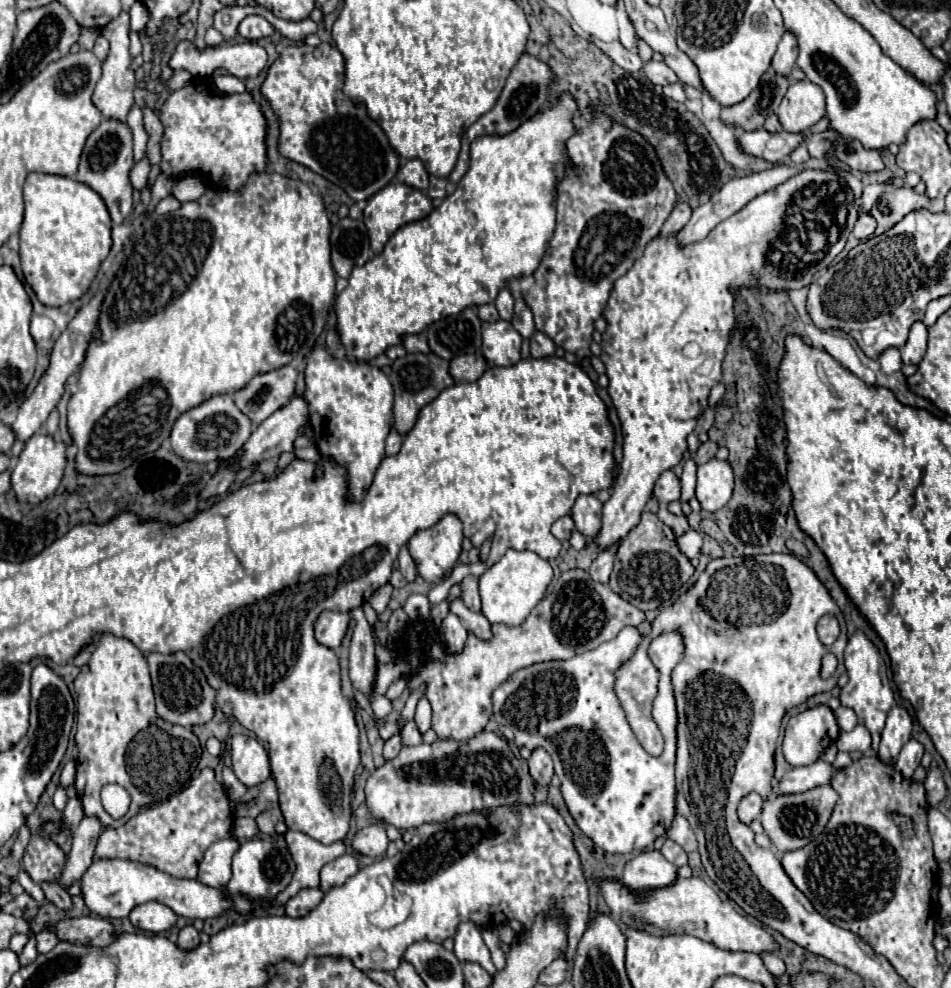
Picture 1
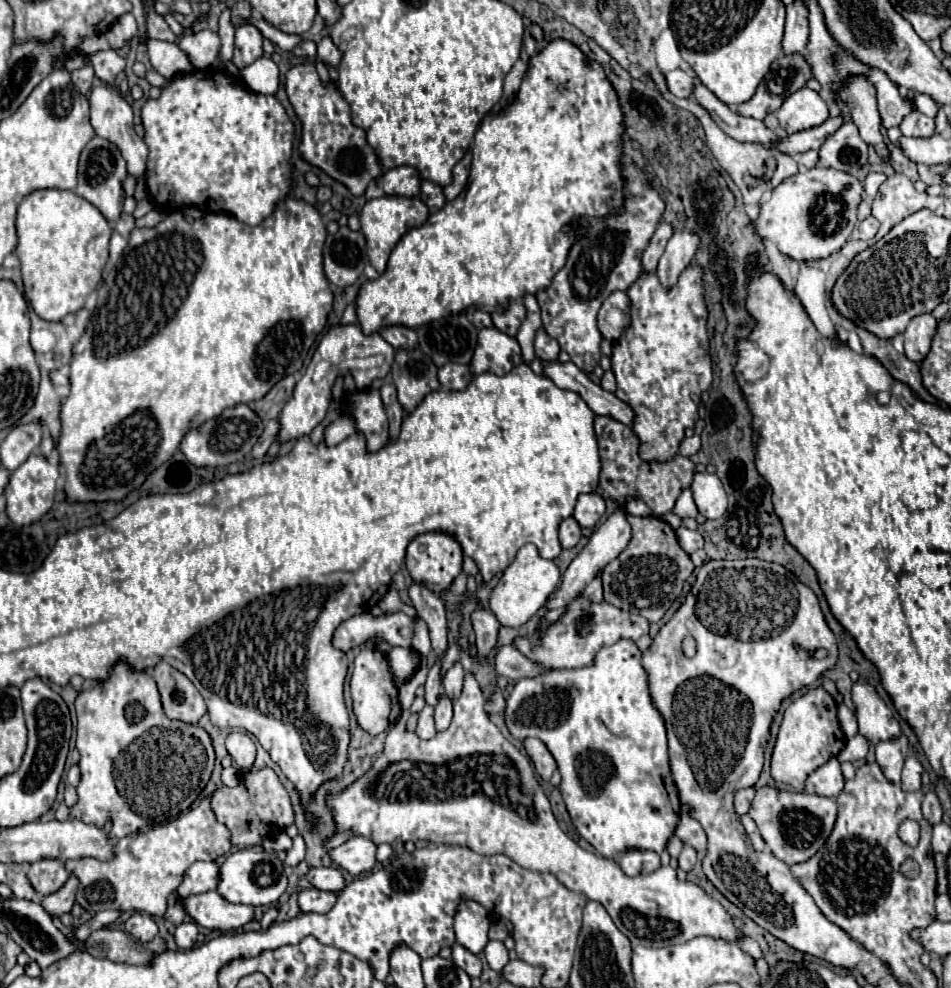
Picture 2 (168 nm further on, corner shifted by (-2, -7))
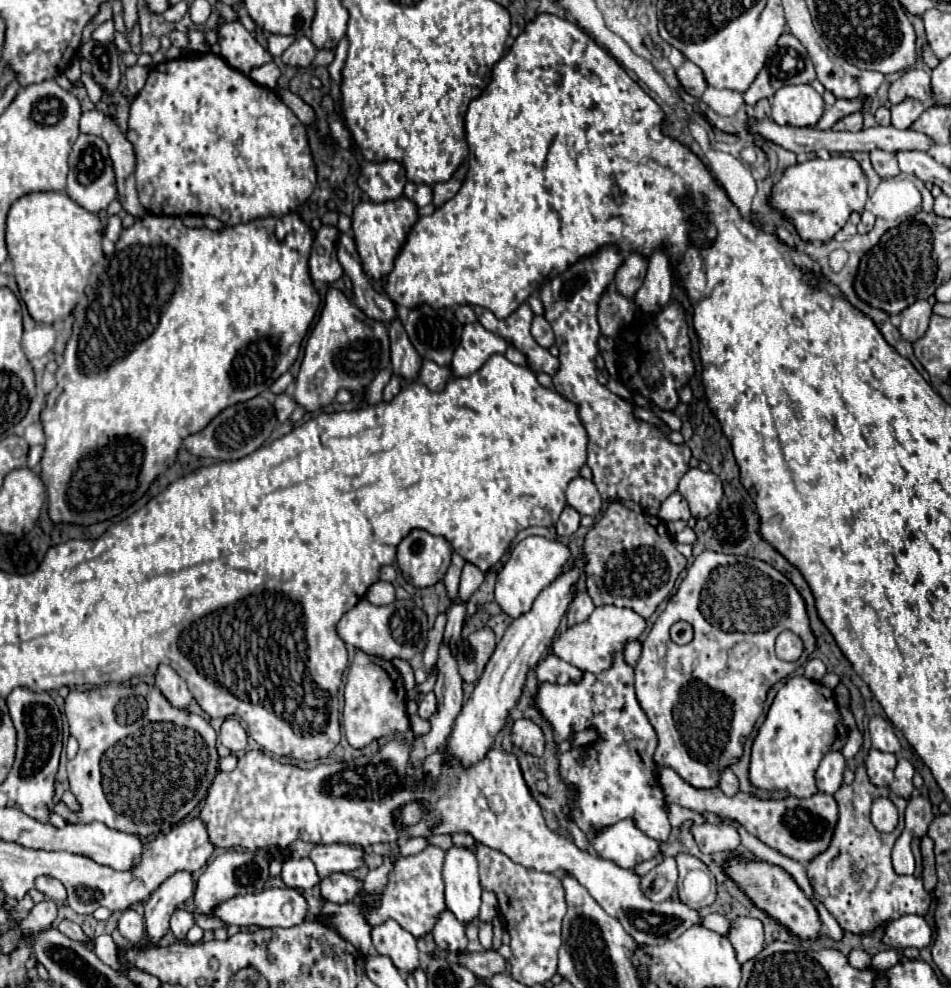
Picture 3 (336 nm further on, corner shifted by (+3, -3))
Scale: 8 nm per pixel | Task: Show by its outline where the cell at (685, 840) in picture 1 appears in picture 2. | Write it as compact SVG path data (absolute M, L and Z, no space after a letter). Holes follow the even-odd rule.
M684 845L682 853L680 853L680 857L678 857L680 869L684 869L684 871L690 871L690 869L694 867L696 859L698 859L698 857L696 857L696 849L694 849L694 847L690 847L690 845Z

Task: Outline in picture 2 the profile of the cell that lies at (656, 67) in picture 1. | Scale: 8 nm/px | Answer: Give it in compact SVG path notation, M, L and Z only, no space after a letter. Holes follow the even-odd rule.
M674 69L664 75L666 77L666 87L676 95L676 97L690 97L690 89L696 81L696 75L684 69Z

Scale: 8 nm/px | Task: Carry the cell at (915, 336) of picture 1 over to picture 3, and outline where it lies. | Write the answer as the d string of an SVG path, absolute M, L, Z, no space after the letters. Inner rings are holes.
M917 301L909 305L905 311L899 313L901 325L899 331L907 341L917 341L921 335L925 335L929 317L931 317L931 305L927 301Z

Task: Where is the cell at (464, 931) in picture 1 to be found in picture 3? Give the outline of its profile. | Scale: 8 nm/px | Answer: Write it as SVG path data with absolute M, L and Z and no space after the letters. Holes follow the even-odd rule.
M453 845L445 853L443 863L445 903L453 915L467 923L479 915L481 907L481 883L475 853L469 847Z

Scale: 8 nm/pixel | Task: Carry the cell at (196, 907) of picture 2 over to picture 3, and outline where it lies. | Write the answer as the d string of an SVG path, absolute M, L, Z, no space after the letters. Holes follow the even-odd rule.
M265 889L261 893L251 893L243 897L233 897L215 909L215 915L229 925L257 925L257 927L293 927L305 921L309 905L297 889Z

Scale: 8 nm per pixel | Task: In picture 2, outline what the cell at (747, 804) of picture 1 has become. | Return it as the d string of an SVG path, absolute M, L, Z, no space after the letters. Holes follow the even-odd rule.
M752 787L738 791L738 795L736 795L736 799L734 799L734 805L736 805L738 815L746 815L746 813L748 813L750 803L752 803L752 799L754 799L754 793L756 793L756 789L752 789Z

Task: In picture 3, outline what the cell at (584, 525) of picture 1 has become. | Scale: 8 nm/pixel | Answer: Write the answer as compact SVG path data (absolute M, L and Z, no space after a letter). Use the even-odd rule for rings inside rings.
M575 477L567 487L567 505L577 509L581 515L599 515L601 511L601 497L593 481Z

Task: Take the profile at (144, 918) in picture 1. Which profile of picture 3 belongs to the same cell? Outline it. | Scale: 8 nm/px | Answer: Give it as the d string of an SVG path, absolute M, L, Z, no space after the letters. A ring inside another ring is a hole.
M125 909L119 919L119 933L129 941L129 945L139 947L143 935L145 935L143 917L137 915L133 909Z

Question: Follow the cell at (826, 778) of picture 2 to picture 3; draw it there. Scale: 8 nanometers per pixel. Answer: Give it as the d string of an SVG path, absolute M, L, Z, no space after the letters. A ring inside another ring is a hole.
M831 751L825 755L817 769L817 787L821 793L833 795L843 785L843 773L845 773L845 757L841 751Z

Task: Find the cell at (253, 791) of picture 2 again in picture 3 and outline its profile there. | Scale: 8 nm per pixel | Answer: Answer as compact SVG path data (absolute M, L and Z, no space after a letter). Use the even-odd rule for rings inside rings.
M401 737L391 739L387 745L379 749L373 757L357 757L349 763L329 763L317 765L315 769L301 769L293 763L281 763L263 751L249 751L239 757L237 767L231 773L219 773L211 785L211 795L207 793L205 805L201 809L199 819L207 827L209 841L215 849L267 849L267 847L289 847L295 839L311 841L311 843L351 843L359 847L369 847L375 843L395 843L399 837L427 837L431 825L439 821L439 827L433 829L439 833L459 833L467 831L475 837L475 841L505 853L513 863L519 863L527 869L537 869L545 873L567 871L571 873L589 895L619 923L623 929L639 943L639 945L663 945L667 939L677 939L691 925L701 923L701 917L695 909L681 903L677 897L667 899L663 903L653 903L641 895L637 887L641 877L637 877L629 869L621 869L615 863L591 855L587 851L577 849L569 839L547 829L541 807L531 797L529 787L523 781L517 757L505 751L491 749L483 761L469 769L451 767L445 761L445 751L437 751L421 771L413 771L409 767L409 747L411 741L403 741ZM413 799L419 799L425 805L425 817L421 823L413 827L397 827L393 825L393 811Z

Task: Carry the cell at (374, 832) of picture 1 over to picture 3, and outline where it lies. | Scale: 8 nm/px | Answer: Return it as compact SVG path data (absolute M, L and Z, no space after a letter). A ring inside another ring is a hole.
M333 843L333 845L315 845L311 851L311 861L317 867L317 875L321 879L329 877L331 873L351 873L363 865L363 849L345 845L345 843Z

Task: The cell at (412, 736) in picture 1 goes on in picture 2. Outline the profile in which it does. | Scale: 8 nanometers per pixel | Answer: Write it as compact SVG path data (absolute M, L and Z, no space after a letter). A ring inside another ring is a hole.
M424 707L422 713L418 715L418 727L416 727L416 735L420 739L432 739L436 735L436 729L434 729L434 709L432 707Z

